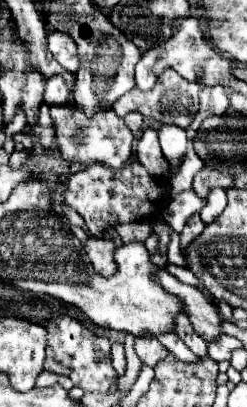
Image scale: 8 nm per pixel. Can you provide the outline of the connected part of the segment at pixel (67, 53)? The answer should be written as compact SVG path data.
M50 32L48 34L48 50L54 54L56 62L60 66L64 66L68 72L76 72L78 70L78 50L76 50L76 44L74 40L64 34L64 32Z

